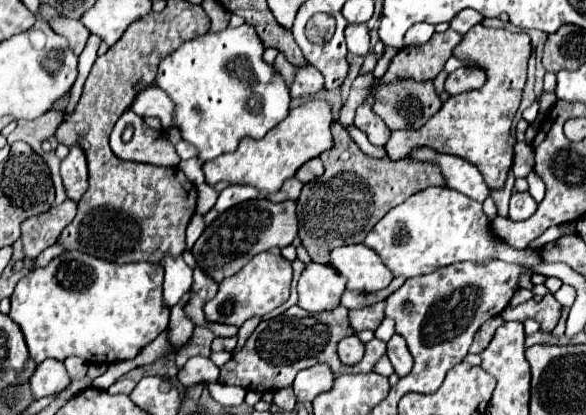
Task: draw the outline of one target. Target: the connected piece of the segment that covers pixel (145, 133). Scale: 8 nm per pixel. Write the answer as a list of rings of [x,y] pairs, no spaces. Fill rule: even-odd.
[[[126,110],[116,122],[110,134],[110,146],[112,146],[112,152],[122,160],[154,164],[154,166],[178,166],[180,164],[180,156],[176,154],[174,146],[164,136],[164,132],[150,128],[144,122],[144,118],[134,114],[132,110]],[[126,124],[134,126],[134,136],[130,142],[122,142],[122,132]]]

